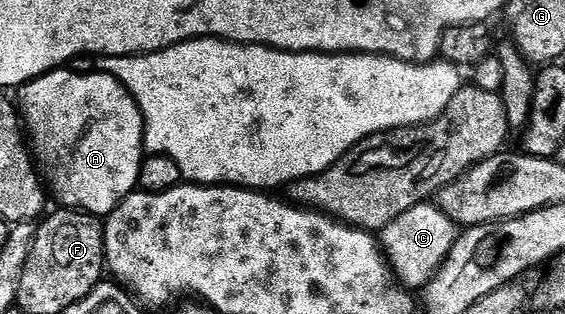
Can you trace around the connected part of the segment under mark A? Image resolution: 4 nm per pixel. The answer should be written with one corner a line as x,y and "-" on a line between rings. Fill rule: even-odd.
59,68
51,70
48,74
42,74
38,78
33,78
25,86
21,87
17,94
16,106
20,111
25,133
28,135
29,145
32,147
32,157
41,177
48,183
49,193
51,195
54,193
62,201
61,205
63,207
95,216
108,216
126,197
135,193
144,157
144,123
136,100
126,91
126,87
121,82
117,82
111,74
105,72
99,72
99,74
73,74
70,68

